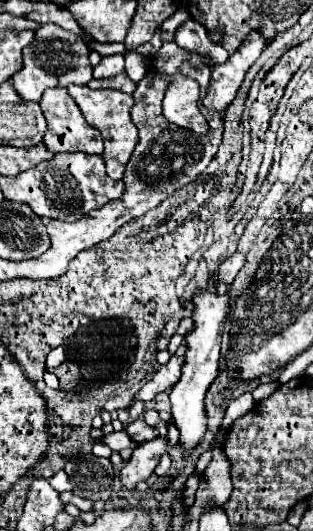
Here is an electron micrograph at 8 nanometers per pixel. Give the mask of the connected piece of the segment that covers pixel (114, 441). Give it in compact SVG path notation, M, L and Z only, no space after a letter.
M122 430L120 432L113 431L110 434L105 435L100 442L109 446L113 451L121 451L125 448L135 449L137 442L133 442L129 435Z

